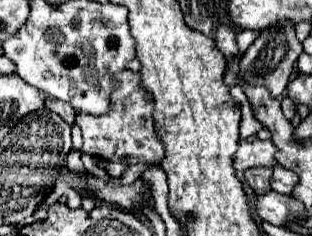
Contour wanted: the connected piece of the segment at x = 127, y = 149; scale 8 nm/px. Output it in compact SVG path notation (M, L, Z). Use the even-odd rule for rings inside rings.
M120 70L114 76L114 90L110 94L110 110L100 116L78 112L76 124L82 128L82 138L84 138L82 152L84 154L98 156L104 160L126 158L130 164L142 162L142 160L144 162L162 160L162 146L158 138L154 138L152 102L150 102L150 96L142 90L140 78L136 72Z

